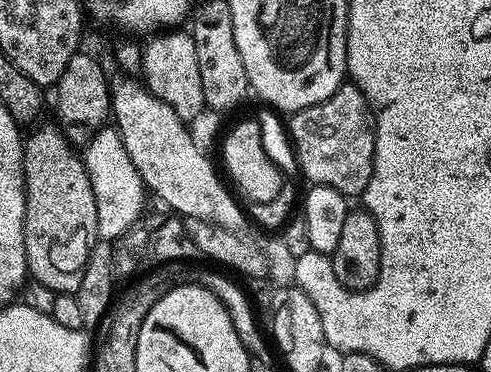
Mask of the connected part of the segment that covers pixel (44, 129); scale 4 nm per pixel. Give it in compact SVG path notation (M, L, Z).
M41 120L36 123L33 131L24 135L25 155L23 156L23 172L25 173L25 251L27 252L27 264L32 281L47 284L47 288L56 290L59 294L76 294L79 288L79 280L83 280L83 268L93 251L97 236L97 205L95 204L95 192L91 188L91 176L85 167L85 159L79 153L78 147L70 142L68 135L61 129L56 121L45 122Z

